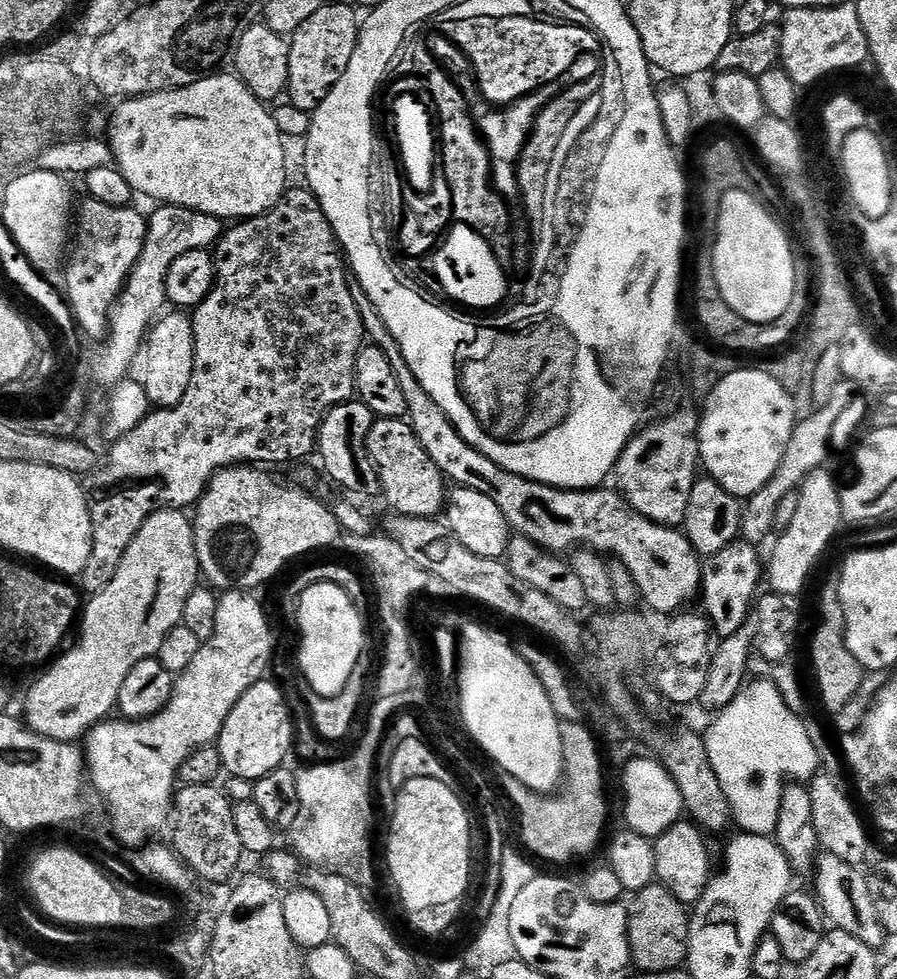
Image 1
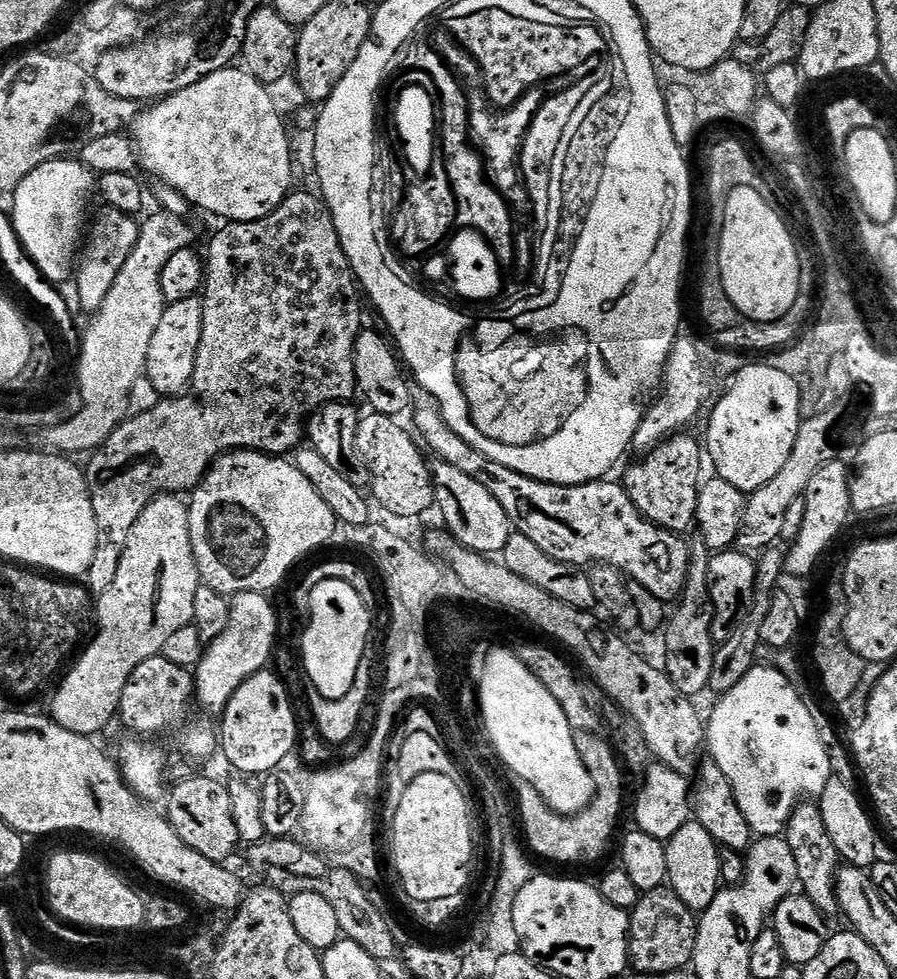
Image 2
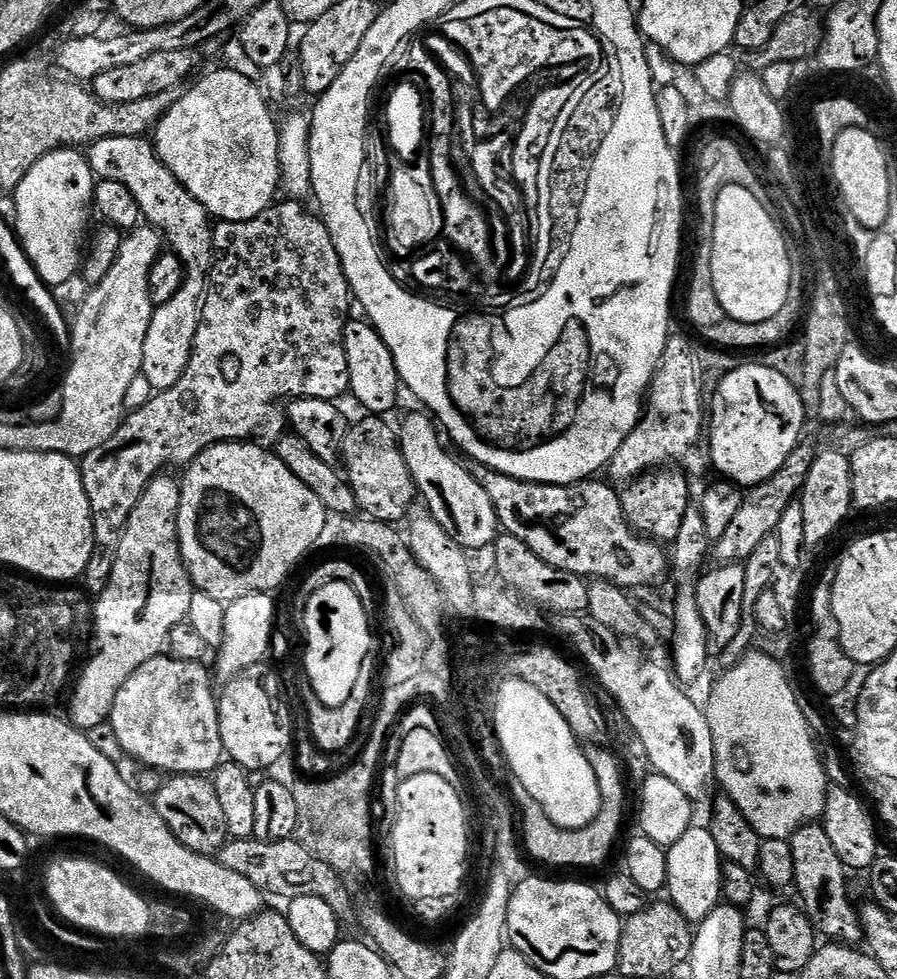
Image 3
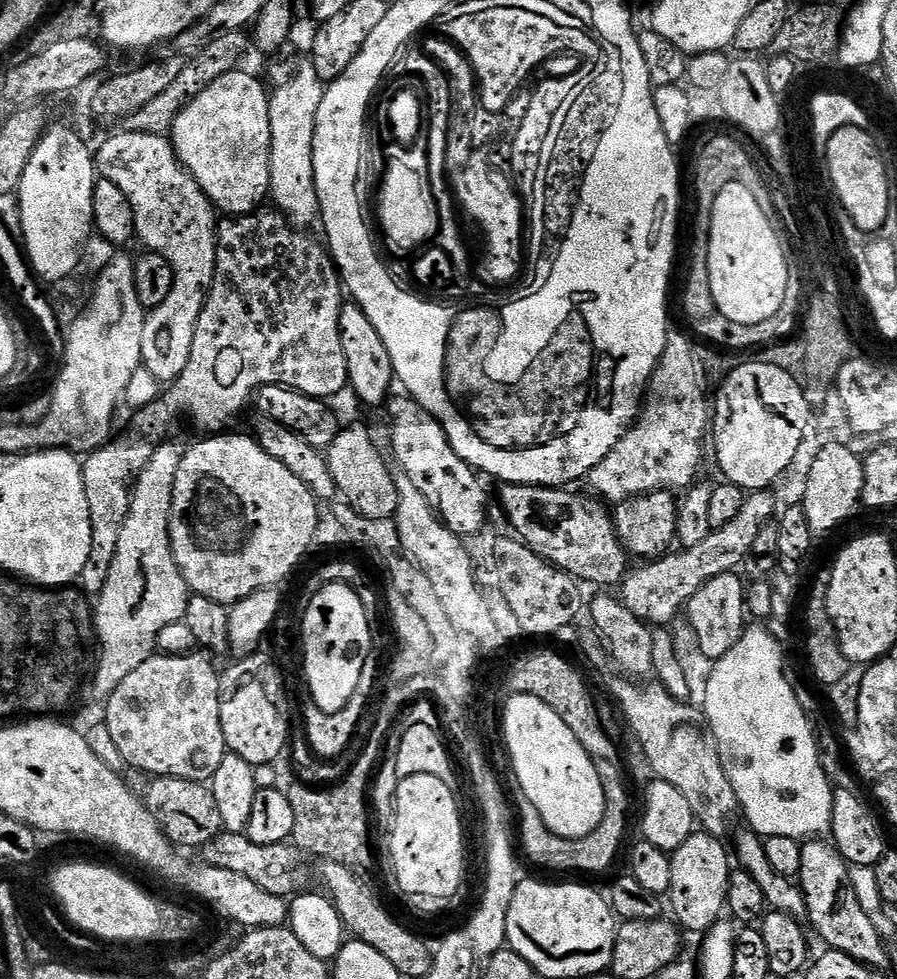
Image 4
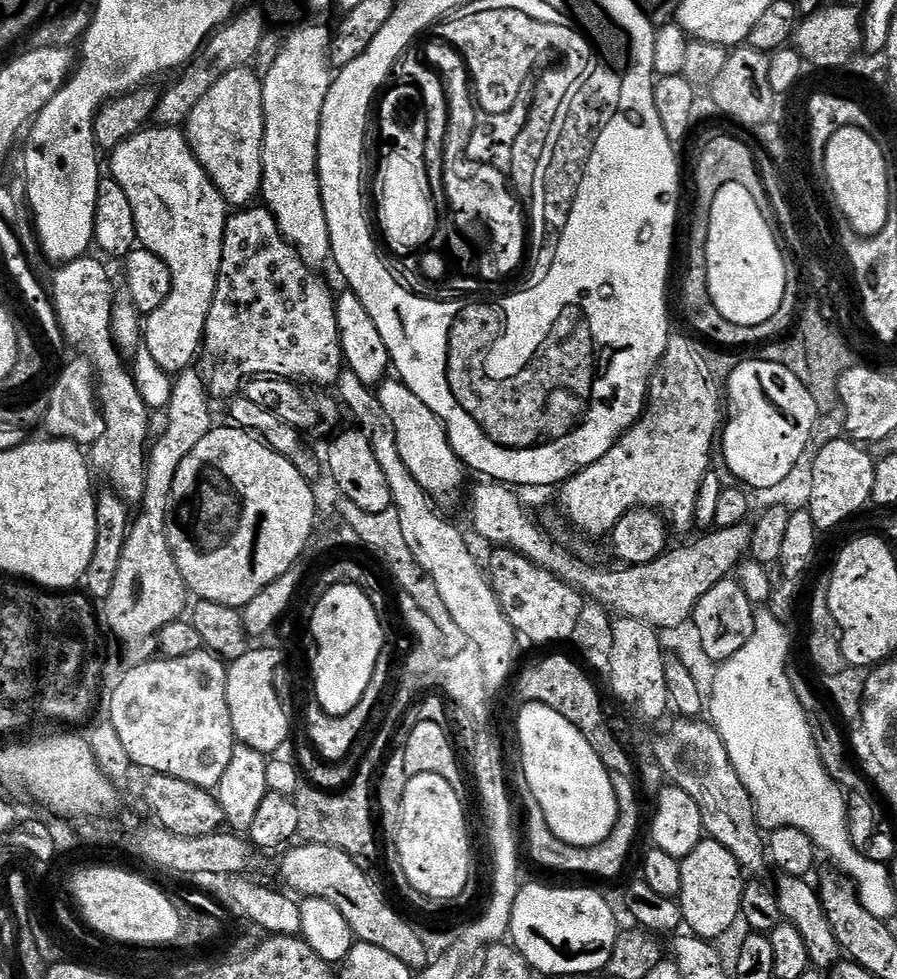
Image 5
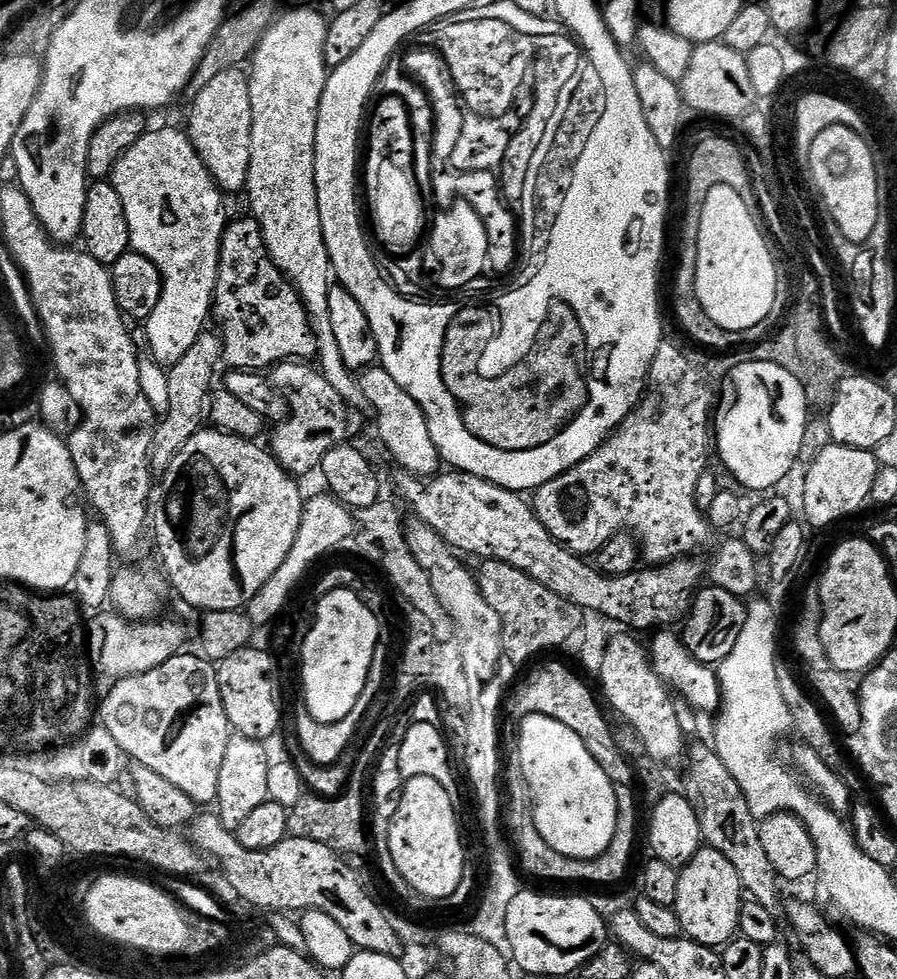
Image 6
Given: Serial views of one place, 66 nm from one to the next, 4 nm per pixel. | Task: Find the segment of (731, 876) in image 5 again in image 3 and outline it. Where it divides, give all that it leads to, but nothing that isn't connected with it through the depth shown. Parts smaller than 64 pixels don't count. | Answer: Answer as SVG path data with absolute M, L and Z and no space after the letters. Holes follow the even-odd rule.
M693 826L686 830L676 842L666 849L666 896L690 922L699 922L721 903L721 884L723 882L722 857L707 827Z

